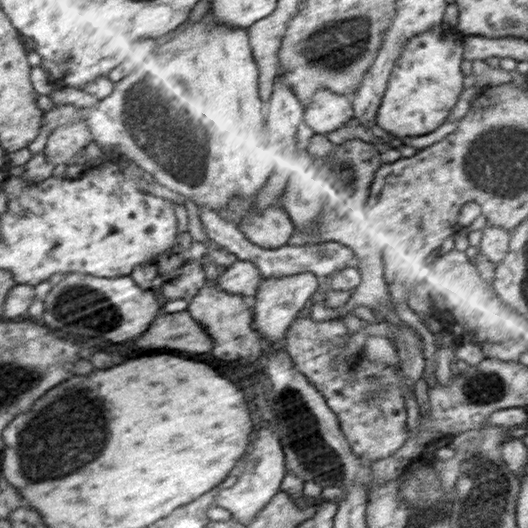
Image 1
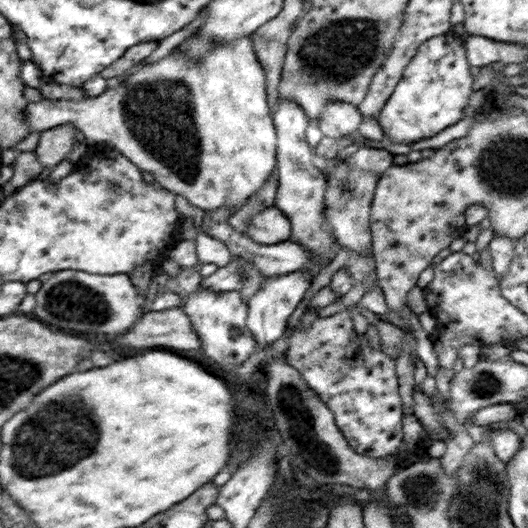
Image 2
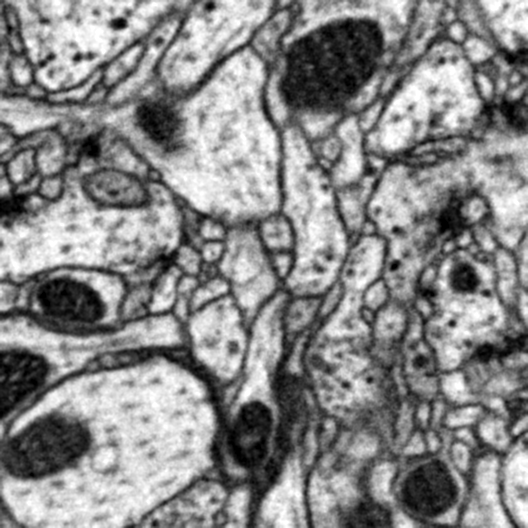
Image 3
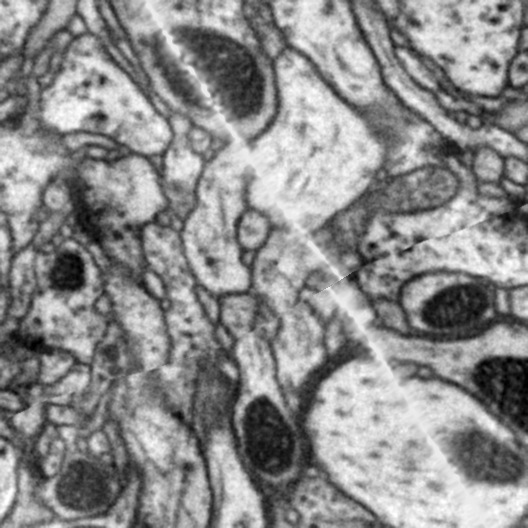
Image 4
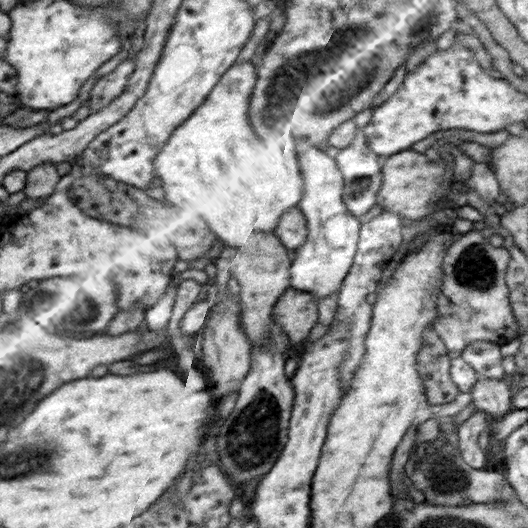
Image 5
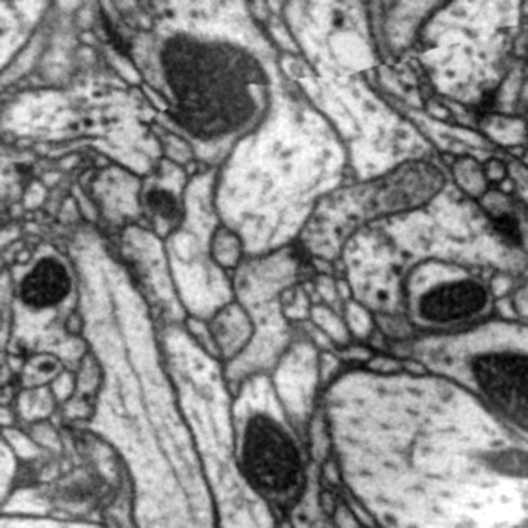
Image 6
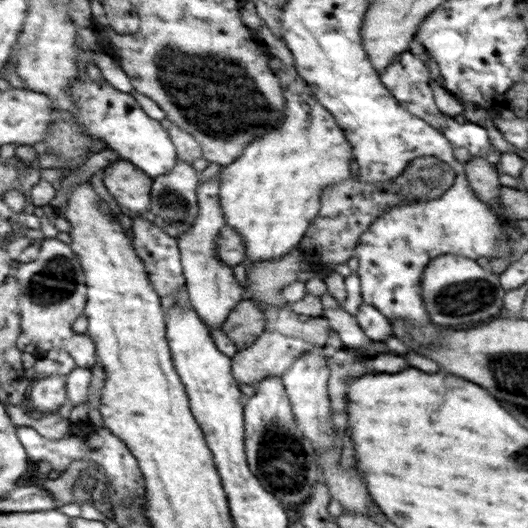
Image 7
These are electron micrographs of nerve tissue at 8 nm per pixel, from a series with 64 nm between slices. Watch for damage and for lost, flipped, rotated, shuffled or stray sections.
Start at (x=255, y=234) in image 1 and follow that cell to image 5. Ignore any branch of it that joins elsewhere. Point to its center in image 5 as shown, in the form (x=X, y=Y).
(x=292, y=230)

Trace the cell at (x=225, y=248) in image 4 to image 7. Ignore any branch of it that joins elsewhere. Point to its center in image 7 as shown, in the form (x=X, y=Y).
(x=212, y=291)

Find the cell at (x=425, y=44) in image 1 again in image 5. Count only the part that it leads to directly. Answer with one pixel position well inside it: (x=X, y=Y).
(x=450, y=91)

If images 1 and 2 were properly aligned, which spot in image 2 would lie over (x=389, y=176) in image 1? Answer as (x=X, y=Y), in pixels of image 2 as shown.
(x=394, y=179)

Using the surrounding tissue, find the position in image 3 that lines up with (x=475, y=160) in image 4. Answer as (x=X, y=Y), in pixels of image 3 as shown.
(x=62, y=159)

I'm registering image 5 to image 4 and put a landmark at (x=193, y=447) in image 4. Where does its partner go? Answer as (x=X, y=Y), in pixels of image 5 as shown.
(x=331, y=436)

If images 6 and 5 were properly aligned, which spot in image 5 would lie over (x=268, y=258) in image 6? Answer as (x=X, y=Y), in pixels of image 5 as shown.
(x=255, y=243)

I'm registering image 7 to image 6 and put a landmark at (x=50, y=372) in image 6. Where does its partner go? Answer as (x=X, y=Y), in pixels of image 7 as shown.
(x=61, y=369)

